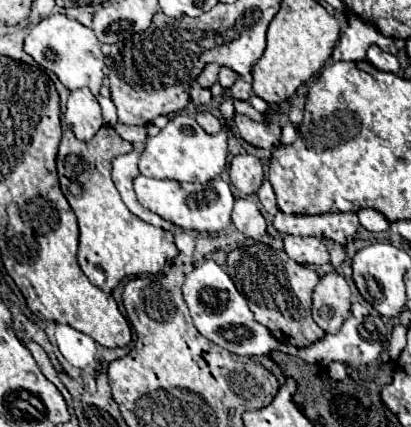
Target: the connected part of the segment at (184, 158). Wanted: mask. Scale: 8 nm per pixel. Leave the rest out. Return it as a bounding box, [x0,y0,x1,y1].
[138,115,228,183]

